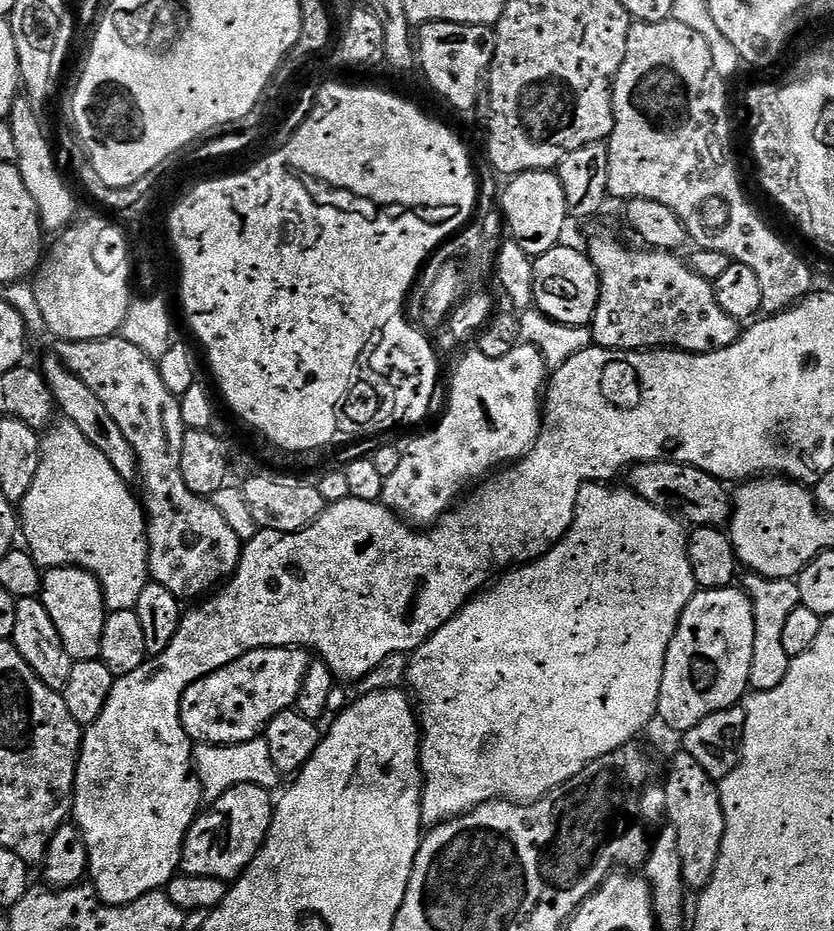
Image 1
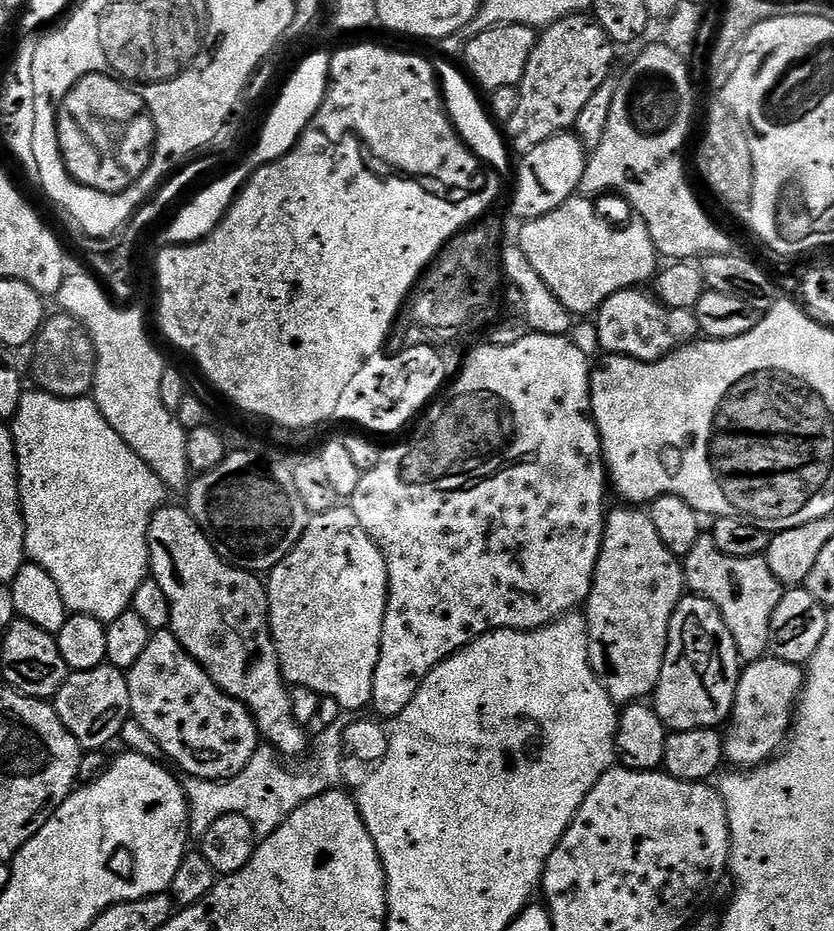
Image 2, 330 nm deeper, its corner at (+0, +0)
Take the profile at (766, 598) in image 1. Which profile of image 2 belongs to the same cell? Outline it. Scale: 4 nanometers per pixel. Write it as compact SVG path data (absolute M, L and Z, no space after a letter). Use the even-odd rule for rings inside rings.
M701 534L694 550L683 557L682 567L687 587L695 595L706 598L722 614L741 661L765 659L770 652L770 618L774 618L774 610L778 610L778 602L782 602L786 591L785 585L774 578L774 570L767 559L764 556L734 558L722 554L712 535Z

